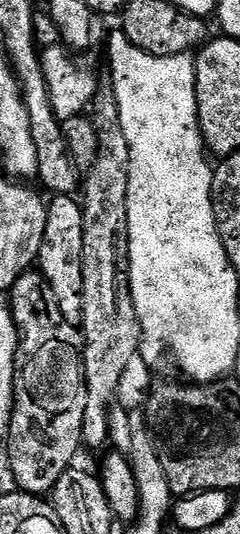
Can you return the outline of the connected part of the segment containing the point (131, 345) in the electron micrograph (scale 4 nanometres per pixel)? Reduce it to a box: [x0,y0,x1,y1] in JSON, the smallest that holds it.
[82,76,140,450]

